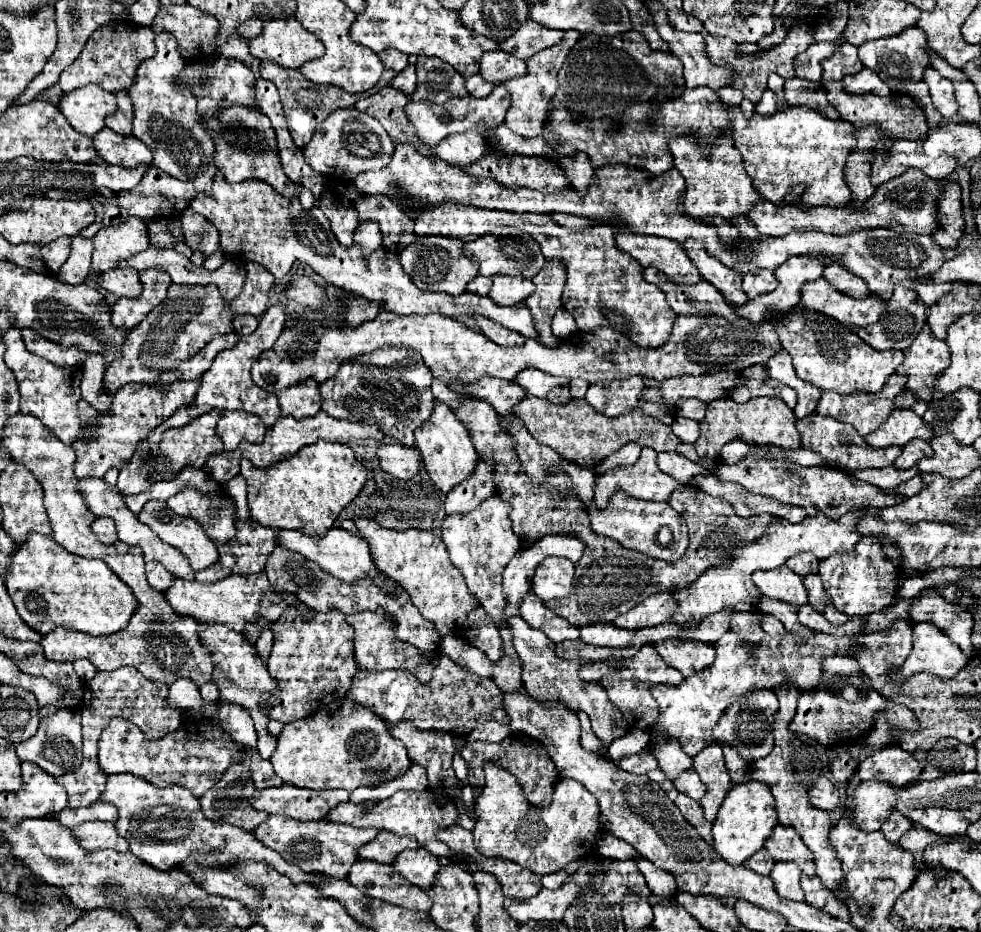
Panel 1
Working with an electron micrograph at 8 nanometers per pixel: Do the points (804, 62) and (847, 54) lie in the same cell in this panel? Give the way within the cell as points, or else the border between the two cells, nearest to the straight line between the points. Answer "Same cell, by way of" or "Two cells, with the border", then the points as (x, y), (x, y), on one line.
Two cells, with the border (823, 82), (823, 68), (821, 67), (823, 59), (831, 57), (835, 49), (846, 42)

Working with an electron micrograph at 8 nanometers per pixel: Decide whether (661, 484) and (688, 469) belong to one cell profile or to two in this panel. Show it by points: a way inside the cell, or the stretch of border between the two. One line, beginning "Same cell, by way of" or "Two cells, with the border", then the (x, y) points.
Two cells, with the border (657, 453), (656, 462), (660, 471), (662, 471), (662, 473), (664, 474), (669, 475), (669, 477), (675, 479), (676, 482), (685, 485)

